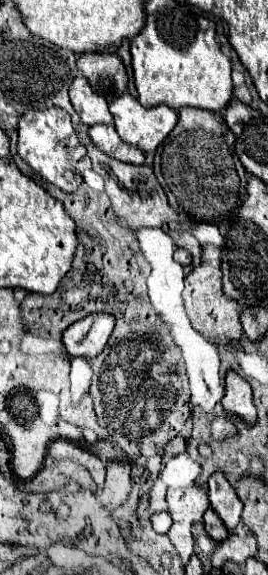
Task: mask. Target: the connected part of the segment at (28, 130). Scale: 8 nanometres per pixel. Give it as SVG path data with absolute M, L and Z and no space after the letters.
M62 109L28 111L18 123L18 155L46 181L60 187L66 193L74 193L82 183L82 165L86 153L80 147L76 131L70 123L70 115Z

